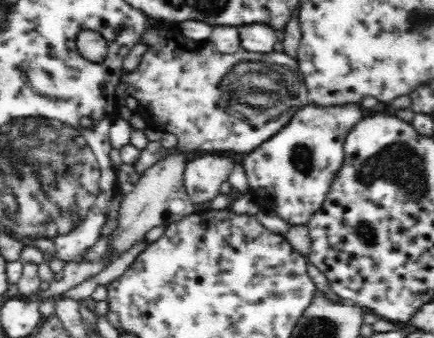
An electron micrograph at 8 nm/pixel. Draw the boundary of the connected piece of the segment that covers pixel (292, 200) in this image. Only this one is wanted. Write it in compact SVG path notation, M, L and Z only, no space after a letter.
M310 102L310 104L300 107L299 110L296 111L294 115L292 115L289 123L287 125L284 125L284 128L280 129L280 132L277 132L274 136L272 136L272 138L270 138L270 140L263 142L258 148L256 148L256 150L253 150L249 155L240 158L241 163L244 166L244 170L246 170L248 180L250 180L249 188L250 190L256 190L256 192L253 193L253 198L255 198L255 194L258 194L260 198L268 200L268 202L264 202L264 204L260 204L258 206L262 206L262 210L274 210L273 216L283 219L287 224L290 224L290 226L307 224L308 220L311 220L311 217L315 215L315 213L319 211L319 209L326 202L327 194L330 191L331 184L336 178L336 172L338 172L338 168L342 166L344 160L344 140L347 138L348 132L352 130L352 127L354 127L355 124L363 118L362 114L364 114L364 112L368 112L368 110L362 109L360 103L350 103L344 104L343 106L334 107L321 107Z

